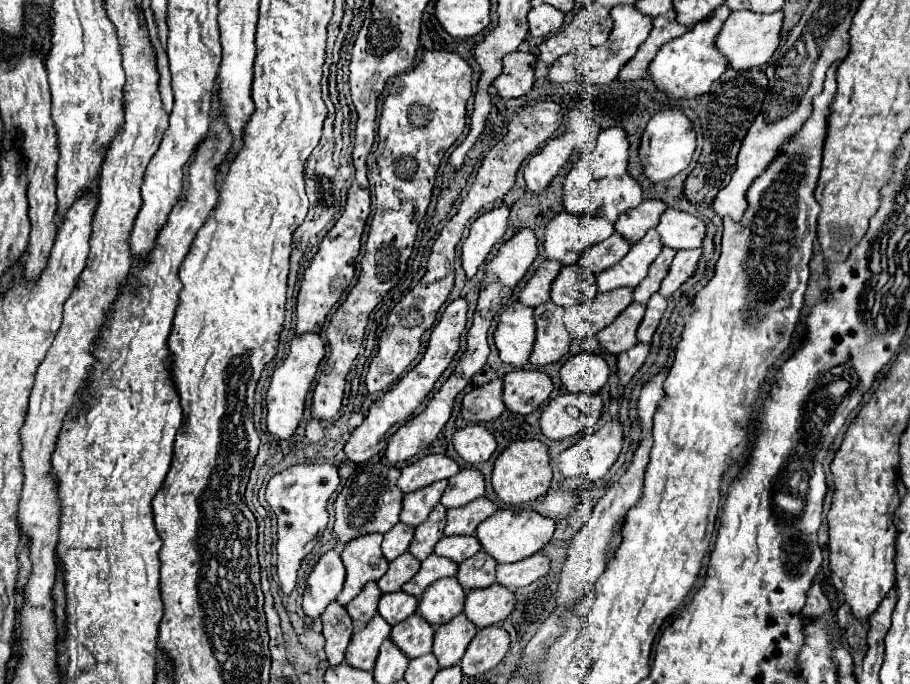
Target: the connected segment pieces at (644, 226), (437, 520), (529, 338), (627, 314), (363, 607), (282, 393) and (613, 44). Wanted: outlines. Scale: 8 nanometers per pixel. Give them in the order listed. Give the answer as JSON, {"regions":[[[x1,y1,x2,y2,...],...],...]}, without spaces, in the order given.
{"regions":[[[644,200,638,208,622,214,616,220,616,232,630,244,638,242,650,228,654,228,666,210,666,204,660,200]],[[436,504,428,520,416,528,414,540,410,544,410,554,420,562,426,560,434,552,436,542,442,538,444,526,446,526,446,508,442,504]],[[520,302,510,304,502,316,500,324,494,332,494,342,500,352,502,362,522,368,528,364,528,356,534,344,534,310,522,306]],[[632,302,610,326,606,326,600,334,600,346,610,354,620,354,630,350,636,344,636,328,644,316,646,306]],[[368,582,368,584,362,588,362,592,360,592,354,600,350,600,350,602,346,604,346,610,348,610,350,618,352,618,354,622,362,622,362,624,370,622,370,620,374,618,374,614,376,614,380,596,382,596,382,592,378,590,376,582]],[[302,334,302,338,294,336,294,340,290,342,290,354,282,362,282,366,278,366,274,370,272,380,270,380,270,388,266,394,266,408,268,408,266,428,268,428,268,434,272,434,280,440,288,440,294,434,294,430,298,428,300,418,304,414,306,394,310,390,310,384,316,376,316,370,318,370,318,364,322,358,324,358,324,344,322,344,318,334]],[[616,6,616,8,612,8,610,16,612,16,614,26,612,26,608,42,602,46,586,46,580,50,580,54,576,58,578,74,584,76,584,80,590,84,610,84,618,76,620,68,630,58,634,58,634,54,638,52,638,48,642,46,642,42,648,38,650,30,652,30,652,18,640,14,634,6]]]}

